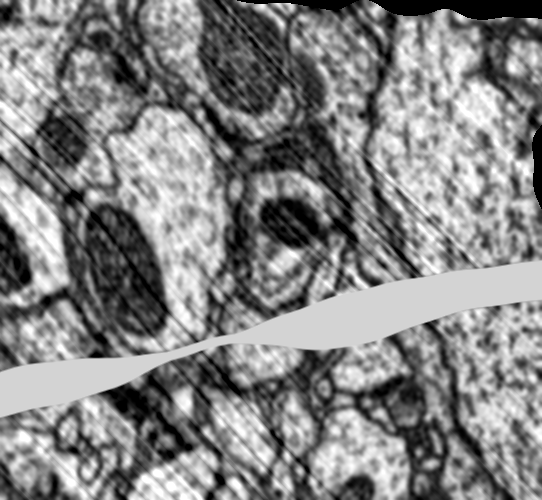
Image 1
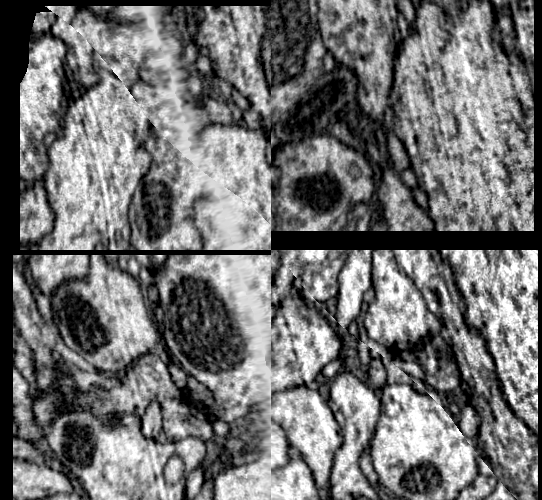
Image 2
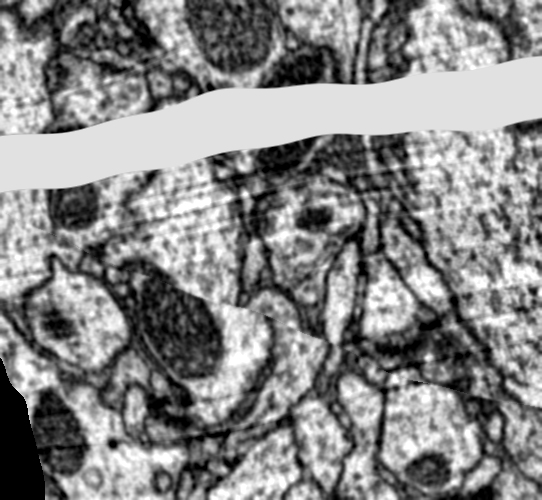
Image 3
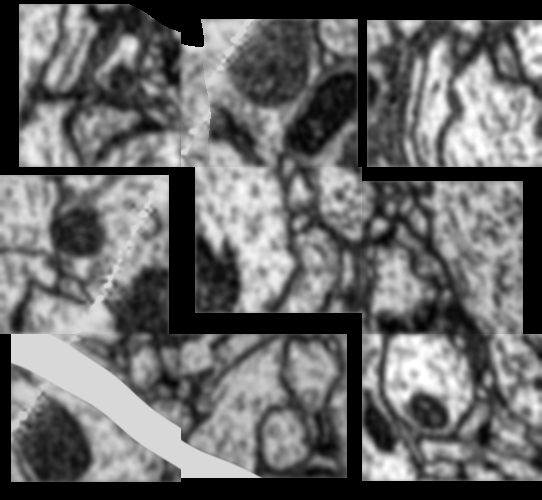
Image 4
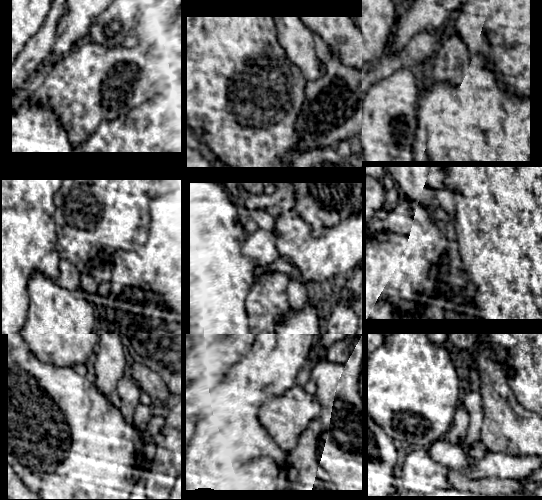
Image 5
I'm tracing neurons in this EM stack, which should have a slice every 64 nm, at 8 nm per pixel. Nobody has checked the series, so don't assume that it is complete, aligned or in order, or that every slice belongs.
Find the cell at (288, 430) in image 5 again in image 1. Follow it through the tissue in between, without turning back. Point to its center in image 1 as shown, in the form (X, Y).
(239, 423)

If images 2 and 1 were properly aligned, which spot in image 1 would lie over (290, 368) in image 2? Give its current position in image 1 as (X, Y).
(235, 377)

